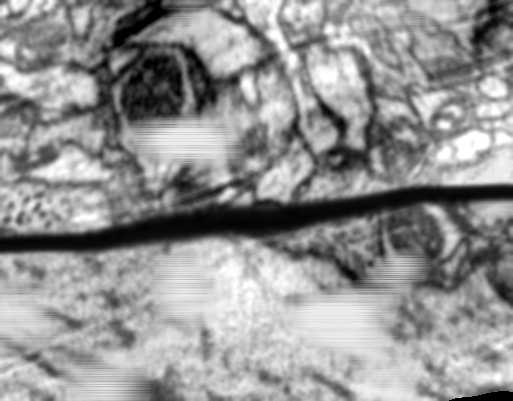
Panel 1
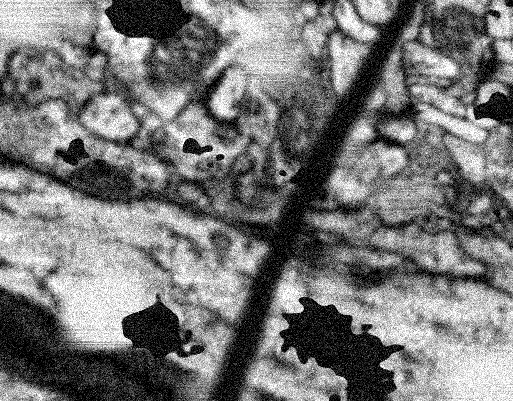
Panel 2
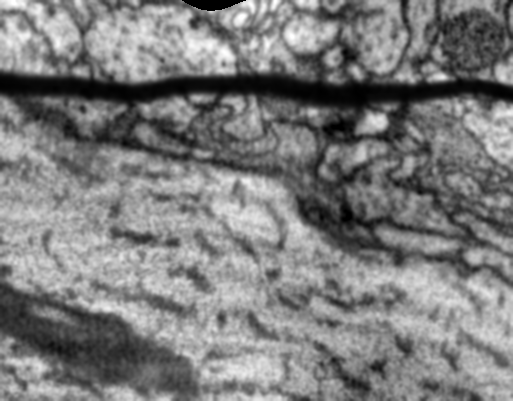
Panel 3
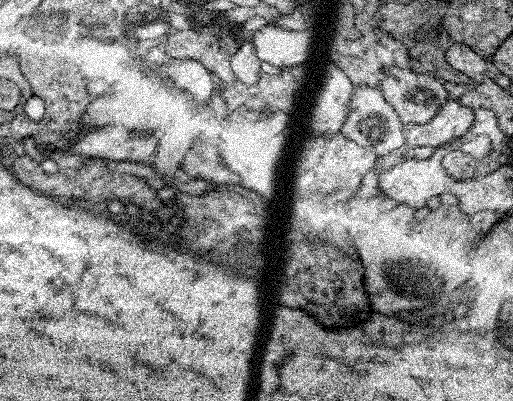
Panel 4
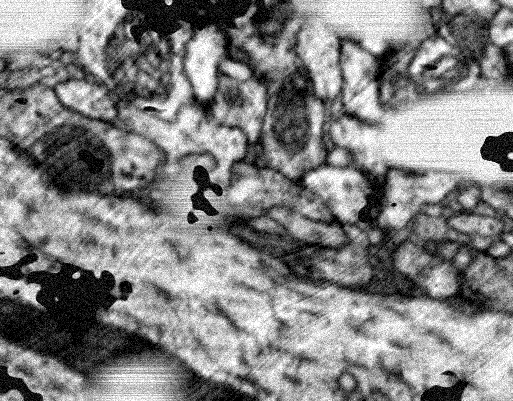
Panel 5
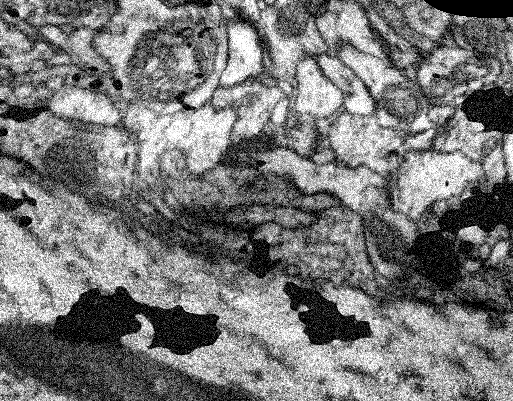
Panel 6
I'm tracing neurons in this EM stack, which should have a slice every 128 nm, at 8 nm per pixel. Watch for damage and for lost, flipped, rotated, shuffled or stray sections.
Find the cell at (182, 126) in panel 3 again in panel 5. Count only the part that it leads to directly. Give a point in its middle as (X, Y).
(202, 132)

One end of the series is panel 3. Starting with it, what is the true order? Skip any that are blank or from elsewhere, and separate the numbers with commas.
3, 2, 5, 6, 1, 4

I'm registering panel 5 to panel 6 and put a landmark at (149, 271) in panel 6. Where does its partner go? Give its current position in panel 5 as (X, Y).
(134, 253)

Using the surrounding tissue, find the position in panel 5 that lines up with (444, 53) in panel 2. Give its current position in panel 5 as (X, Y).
(458, 55)

